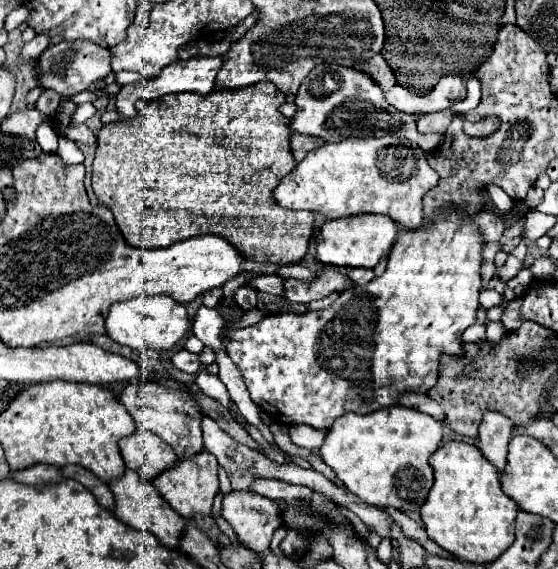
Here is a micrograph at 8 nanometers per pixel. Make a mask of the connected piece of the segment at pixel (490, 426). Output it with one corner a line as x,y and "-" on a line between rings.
488,412
480,424
478,448
482,450
486,460
498,468
498,472
504,470
506,464
506,444
512,436
512,428
514,424
506,416
494,412

